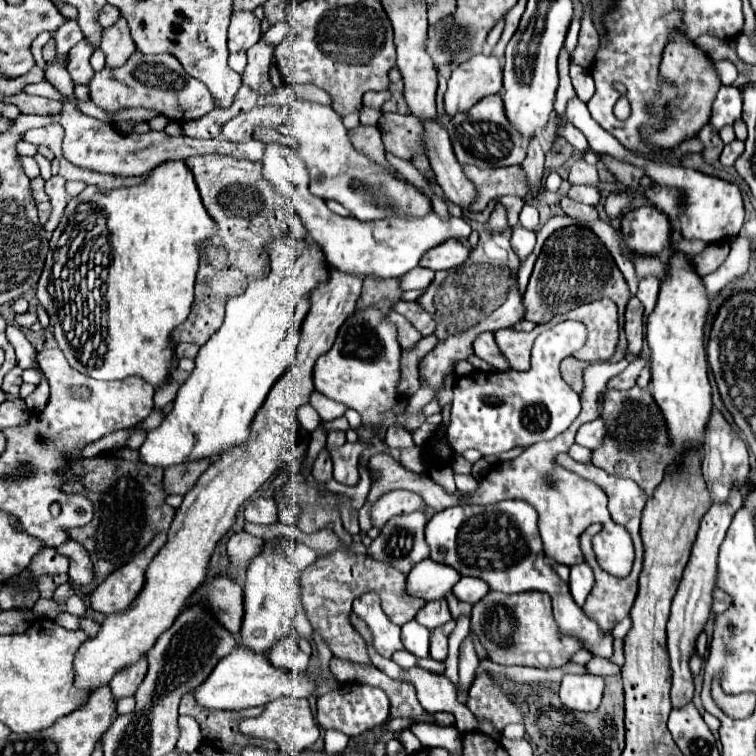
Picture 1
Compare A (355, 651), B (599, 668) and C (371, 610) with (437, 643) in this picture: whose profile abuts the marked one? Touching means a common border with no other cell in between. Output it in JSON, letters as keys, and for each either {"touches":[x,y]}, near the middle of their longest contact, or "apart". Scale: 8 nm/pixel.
{"A":"apart","B":"apart","C":"apart"}

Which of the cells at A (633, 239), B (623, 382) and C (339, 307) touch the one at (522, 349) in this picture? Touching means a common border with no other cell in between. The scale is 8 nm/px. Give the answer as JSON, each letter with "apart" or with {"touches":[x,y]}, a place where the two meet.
{"A":"apart","B":"apart","C":"apart"}

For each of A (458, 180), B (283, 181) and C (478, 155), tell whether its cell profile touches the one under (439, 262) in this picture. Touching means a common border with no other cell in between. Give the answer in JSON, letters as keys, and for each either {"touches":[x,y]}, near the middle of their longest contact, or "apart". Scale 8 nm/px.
{"A":"apart","B":{"touches":[439,245]},"C":"apart"}

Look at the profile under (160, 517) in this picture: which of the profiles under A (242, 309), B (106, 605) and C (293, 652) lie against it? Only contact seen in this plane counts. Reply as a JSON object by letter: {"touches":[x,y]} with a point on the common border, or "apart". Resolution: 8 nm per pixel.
{"A":{"touches":[146,464]},"B":{"touches":[130,560]},"C":"apart"}

